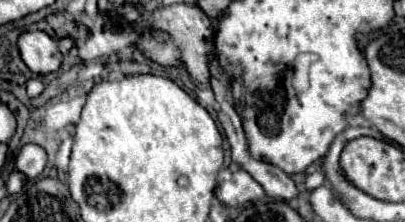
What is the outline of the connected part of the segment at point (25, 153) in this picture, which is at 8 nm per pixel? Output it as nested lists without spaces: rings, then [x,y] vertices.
[[[26,144],[16,158],[16,168],[26,178],[38,178],[44,166],[46,166],[46,152],[36,144]]]

